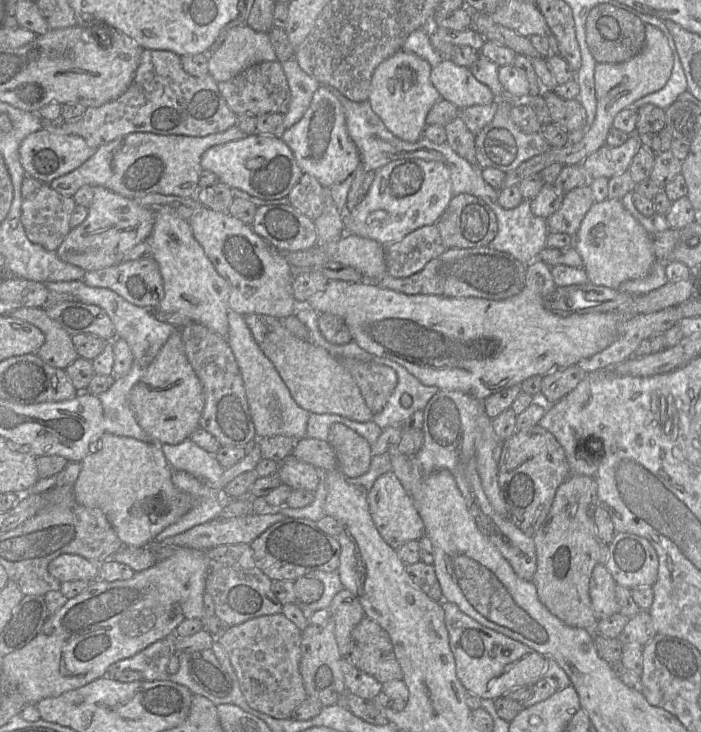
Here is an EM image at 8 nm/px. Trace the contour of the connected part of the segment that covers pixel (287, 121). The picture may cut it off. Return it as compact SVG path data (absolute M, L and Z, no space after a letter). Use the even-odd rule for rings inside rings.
M294 58L282 62L281 65L290 89L289 108L283 115L283 125L288 129L303 117L321 84L303 71Z

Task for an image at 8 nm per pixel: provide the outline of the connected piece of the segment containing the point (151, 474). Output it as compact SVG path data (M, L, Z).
M105 432L92 452L81 461L81 470L74 483L74 496L78 504L101 510L117 533L124 547L147 547L169 525L177 522L192 506L191 496L172 482L172 468L161 449L153 441L117 436Z

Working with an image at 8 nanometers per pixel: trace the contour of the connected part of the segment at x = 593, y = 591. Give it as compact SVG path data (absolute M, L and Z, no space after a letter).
M598 563L591 575L589 593L597 620L619 613L617 583L604 564Z

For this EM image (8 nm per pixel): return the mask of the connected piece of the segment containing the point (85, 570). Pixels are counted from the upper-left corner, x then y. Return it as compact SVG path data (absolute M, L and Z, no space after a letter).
M61 554L48 565L49 573L61 583L99 578L99 562L76 554Z

